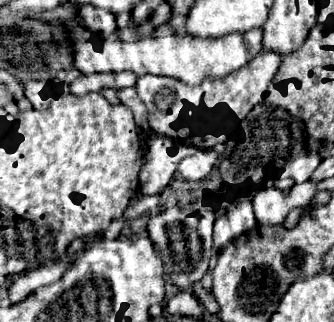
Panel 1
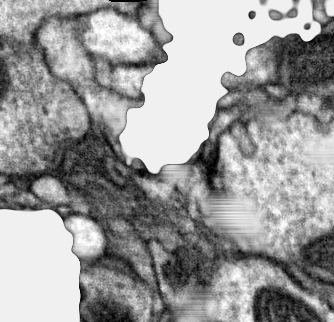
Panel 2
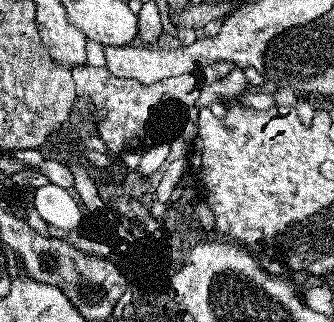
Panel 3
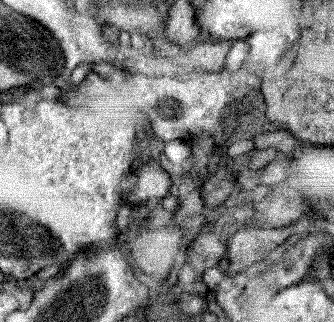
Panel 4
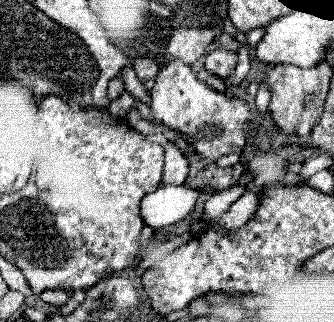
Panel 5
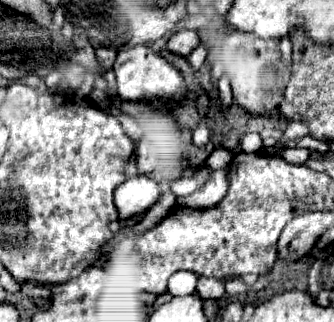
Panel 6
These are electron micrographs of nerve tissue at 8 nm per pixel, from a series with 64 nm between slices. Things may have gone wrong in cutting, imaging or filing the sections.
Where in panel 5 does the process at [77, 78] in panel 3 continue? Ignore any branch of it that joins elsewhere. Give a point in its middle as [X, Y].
[216, 125]

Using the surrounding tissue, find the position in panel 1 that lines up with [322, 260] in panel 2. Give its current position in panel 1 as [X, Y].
[38, 246]

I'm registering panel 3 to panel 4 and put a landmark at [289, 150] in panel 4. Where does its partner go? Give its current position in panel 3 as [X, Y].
[47, 155]

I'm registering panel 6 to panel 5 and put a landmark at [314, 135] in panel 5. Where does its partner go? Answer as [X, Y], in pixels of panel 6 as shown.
[278, 109]

